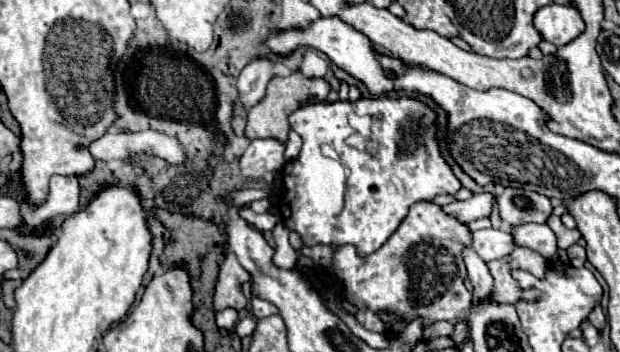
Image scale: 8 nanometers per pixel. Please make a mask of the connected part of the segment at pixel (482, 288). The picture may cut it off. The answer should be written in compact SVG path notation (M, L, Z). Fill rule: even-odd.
M465 248L463 250L463 260L467 266L467 276L475 288L473 298L487 298L489 296L489 286L493 286L493 278L489 274L487 264L475 254L473 248Z

